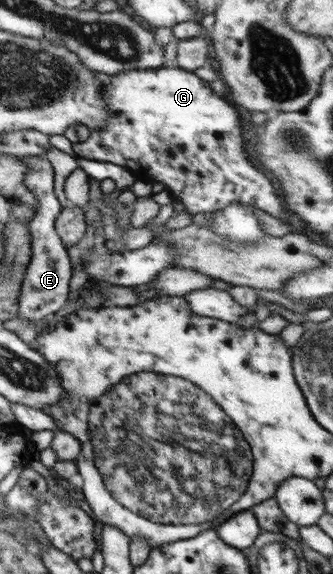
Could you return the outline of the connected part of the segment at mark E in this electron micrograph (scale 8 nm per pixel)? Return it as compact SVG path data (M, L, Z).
M27 156L21 157L21 159L30 167L24 185L26 189L31 189L37 195L39 208L30 223L34 239L32 242L32 263L28 266L28 273L22 285L18 317L27 320L27 322L35 323L45 319L51 313L57 317L63 314L65 305L71 298L70 285L74 269L68 248L56 229L56 220L62 213L62 205L55 194L56 171L53 164L44 156Z

